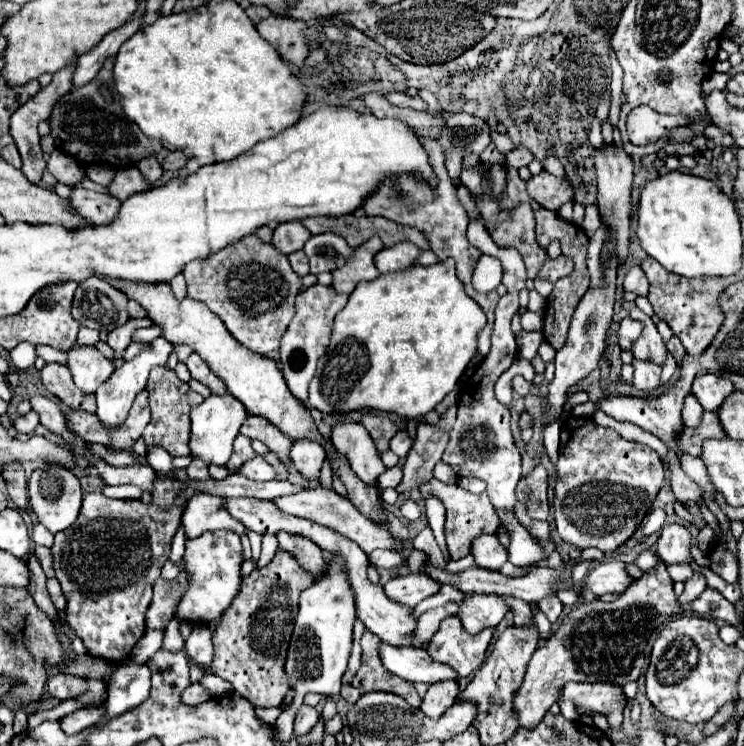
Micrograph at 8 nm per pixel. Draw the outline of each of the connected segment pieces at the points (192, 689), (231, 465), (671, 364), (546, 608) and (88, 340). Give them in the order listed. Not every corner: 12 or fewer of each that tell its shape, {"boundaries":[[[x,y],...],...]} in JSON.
{"boundaries":[[[191,684],[181,694],[183,704],[197,706],[209,700],[203,686]],[[239,434],[227,468],[233,472],[255,456],[251,440]],[[668,352],[662,366],[660,385],[669,382],[677,368],[673,355]],[[547,596],[537,606],[549,622],[555,622],[563,610],[559,598]],[[79,330],[79,344],[97,344],[99,330]]]}

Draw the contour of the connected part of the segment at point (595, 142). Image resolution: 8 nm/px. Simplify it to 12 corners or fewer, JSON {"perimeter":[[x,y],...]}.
{"perimeter":[[597,116],[591,118],[589,142],[601,146],[601,124]]}

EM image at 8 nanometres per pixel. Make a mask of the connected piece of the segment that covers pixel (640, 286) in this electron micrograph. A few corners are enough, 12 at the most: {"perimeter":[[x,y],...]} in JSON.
{"perimeter":[[639,266],[627,272],[623,288],[637,296],[649,294],[649,282]]}

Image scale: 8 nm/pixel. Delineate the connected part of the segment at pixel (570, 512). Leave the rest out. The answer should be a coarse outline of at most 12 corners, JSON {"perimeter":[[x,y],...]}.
{"perimeter":[[591,418],[563,420],[555,524],[613,552],[665,468]]}

